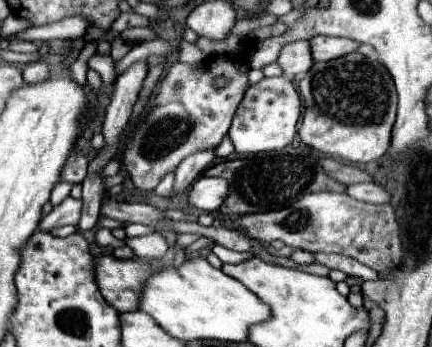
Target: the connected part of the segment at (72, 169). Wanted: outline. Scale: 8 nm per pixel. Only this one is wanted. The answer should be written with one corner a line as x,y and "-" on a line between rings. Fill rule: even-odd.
74,149
72,155
70,155
70,159
68,159
68,163
66,163
66,167
64,167
64,171
62,171
62,181
82,183
84,177
86,177
86,167
88,167
86,157
78,149

